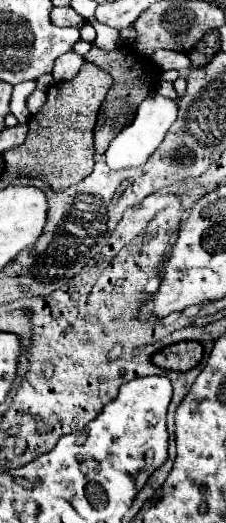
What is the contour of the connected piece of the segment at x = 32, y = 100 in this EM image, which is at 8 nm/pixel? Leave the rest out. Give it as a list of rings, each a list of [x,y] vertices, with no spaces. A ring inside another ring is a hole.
[[[35,89],[35,91],[27,97],[27,109],[29,109],[31,113],[37,113],[37,111],[43,107],[43,103],[45,103],[45,93],[39,91],[39,89]]]

